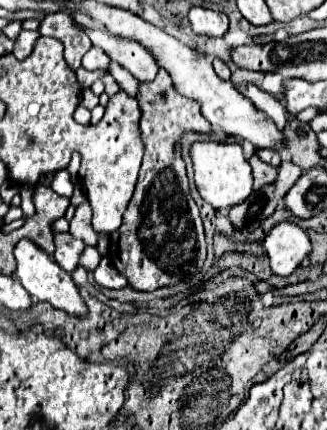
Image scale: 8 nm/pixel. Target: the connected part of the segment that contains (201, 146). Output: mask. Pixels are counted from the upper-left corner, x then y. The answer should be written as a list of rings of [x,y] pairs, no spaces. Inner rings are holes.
[[[203,141],[191,147],[191,159],[195,169],[195,185],[201,197],[215,209],[229,209],[243,203],[253,193],[251,165],[243,157],[243,149],[237,143]]]

